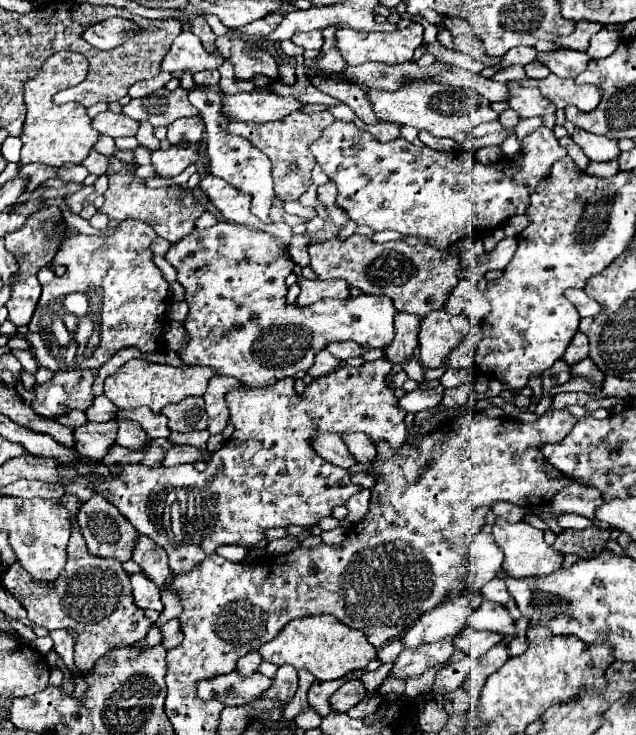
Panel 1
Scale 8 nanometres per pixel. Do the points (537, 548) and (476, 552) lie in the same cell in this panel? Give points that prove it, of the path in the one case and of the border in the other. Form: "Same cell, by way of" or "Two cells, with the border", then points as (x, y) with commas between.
Two cells, with the border (491, 532), (494, 537), (494, 542), (497, 542), (497, 545), (502, 549), (502, 554), (504, 554), (503, 567)

